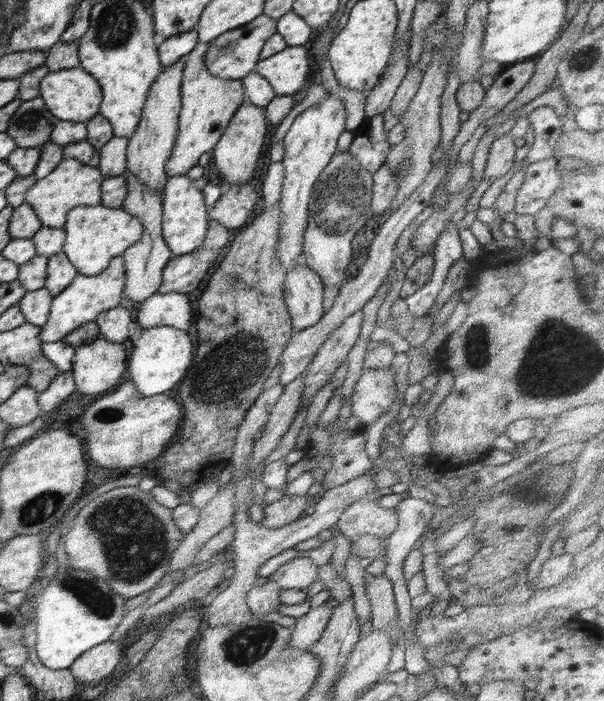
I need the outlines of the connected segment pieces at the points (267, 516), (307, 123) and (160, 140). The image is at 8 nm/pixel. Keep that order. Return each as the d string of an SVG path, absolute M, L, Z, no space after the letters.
M309 493L306 496L284 496L263 508L264 516L259 524L274 529L294 522L307 506L314 505L311 498L312 495Z
M328 93L324 100L306 108L292 123L283 138L285 154L281 163L285 170L280 201L280 230L277 255L287 270L295 267L302 259L304 227L308 220L308 201L312 197L316 179L328 166L333 154L339 150L337 142L346 131L346 109L344 100Z
M185 59L178 60L162 70L159 77L149 86L145 98L140 122L134 134L127 139L127 169L136 175L146 188L152 192L162 192L168 176L165 173L165 162L172 152L178 130L178 117L181 109L181 82Z

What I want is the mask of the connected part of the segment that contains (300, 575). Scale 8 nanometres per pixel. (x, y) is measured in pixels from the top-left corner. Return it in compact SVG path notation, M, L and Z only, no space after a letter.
M310 557L290 559L269 576L282 589L308 589L318 581L318 567Z

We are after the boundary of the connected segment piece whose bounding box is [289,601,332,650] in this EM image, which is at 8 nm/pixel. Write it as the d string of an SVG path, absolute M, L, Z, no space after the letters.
M325 603L310 608L308 613L298 617L292 628L289 646L298 650L311 650L311 647L322 636L323 630L329 621L332 608Z

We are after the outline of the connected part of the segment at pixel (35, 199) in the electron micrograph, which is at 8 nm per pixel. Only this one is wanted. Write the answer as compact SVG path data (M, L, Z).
M64 157L48 176L37 180L26 192L27 202L43 226L64 228L66 215L76 206L98 206L101 204L101 185L104 175L98 167L88 166L75 158Z

